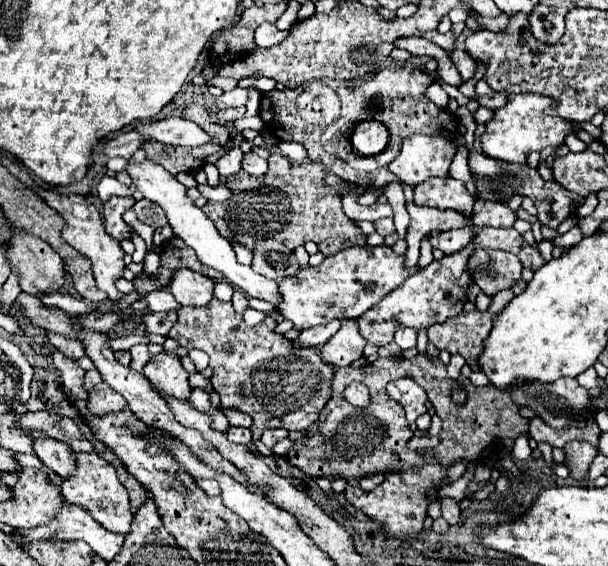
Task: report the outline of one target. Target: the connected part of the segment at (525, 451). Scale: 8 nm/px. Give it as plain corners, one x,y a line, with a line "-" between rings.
520,435
516,438
513,447
513,455
518,460
525,460
532,454
532,449
529,446
528,435

